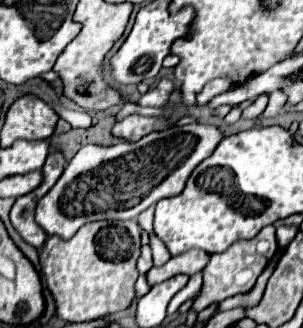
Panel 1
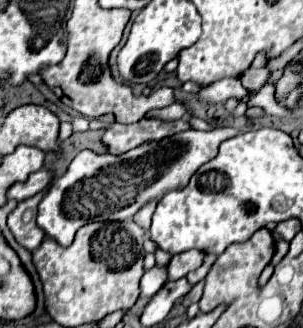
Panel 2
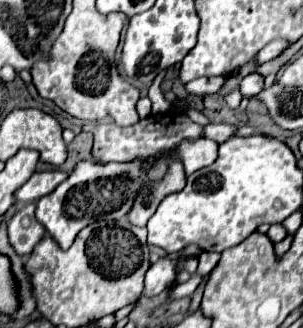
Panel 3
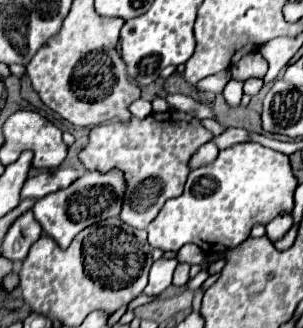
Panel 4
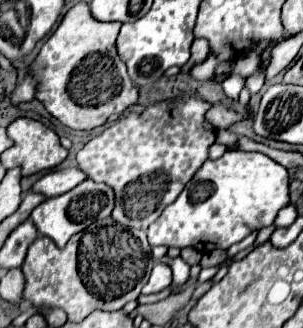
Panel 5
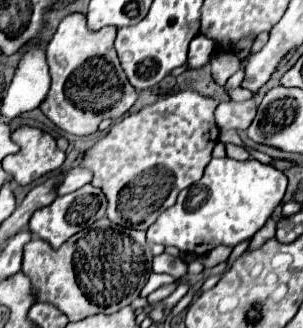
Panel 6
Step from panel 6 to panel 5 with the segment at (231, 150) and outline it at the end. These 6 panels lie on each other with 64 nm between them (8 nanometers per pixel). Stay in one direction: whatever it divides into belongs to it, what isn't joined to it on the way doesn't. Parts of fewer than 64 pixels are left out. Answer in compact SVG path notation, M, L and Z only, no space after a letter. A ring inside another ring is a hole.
M216 129L215 130L215 141L223 144L228 149L238 149L237 141L238 137L230 129Z

